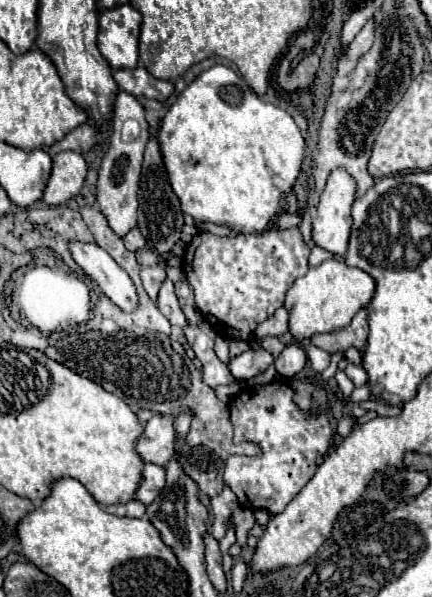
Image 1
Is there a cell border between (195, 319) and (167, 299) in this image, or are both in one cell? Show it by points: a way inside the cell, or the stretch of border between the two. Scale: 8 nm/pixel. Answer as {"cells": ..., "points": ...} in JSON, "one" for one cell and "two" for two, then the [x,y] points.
{"cells":"two","points":[[174,284],[175,295],[179,300],[181,309],[183,310],[185,317],[188,319],[188,324]]}

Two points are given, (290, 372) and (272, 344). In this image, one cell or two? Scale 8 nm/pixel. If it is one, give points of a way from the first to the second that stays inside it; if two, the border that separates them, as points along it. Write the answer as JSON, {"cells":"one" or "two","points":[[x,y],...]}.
{"cells":"two","points":[[274,358],[277,358],[281,354],[281,351],[285,349],[286,343]]}

